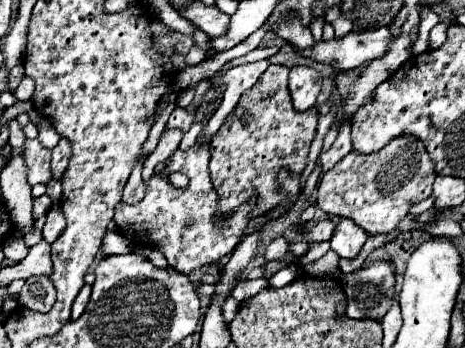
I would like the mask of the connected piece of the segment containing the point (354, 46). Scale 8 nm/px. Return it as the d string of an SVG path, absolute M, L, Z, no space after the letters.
M385 25L369 31L351 31L343 39L317 41L313 49L299 53L319 63L331 63L339 67L339 71L347 71L363 65L365 61L375 61L377 57L383 57L389 45L393 45L393 33L391 27Z

